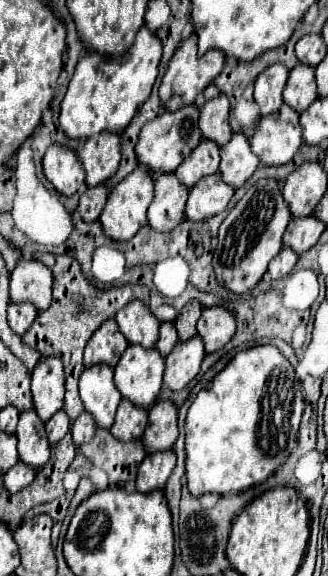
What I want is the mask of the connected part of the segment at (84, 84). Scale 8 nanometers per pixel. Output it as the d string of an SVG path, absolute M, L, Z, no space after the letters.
M146 26L138 32L132 48L114 60L104 60L96 52L86 52L78 62L76 72L68 84L68 92L62 100L60 128L64 134L68 138L90 138L100 132L122 134L138 108L148 100L158 76L160 58L162 42Z

